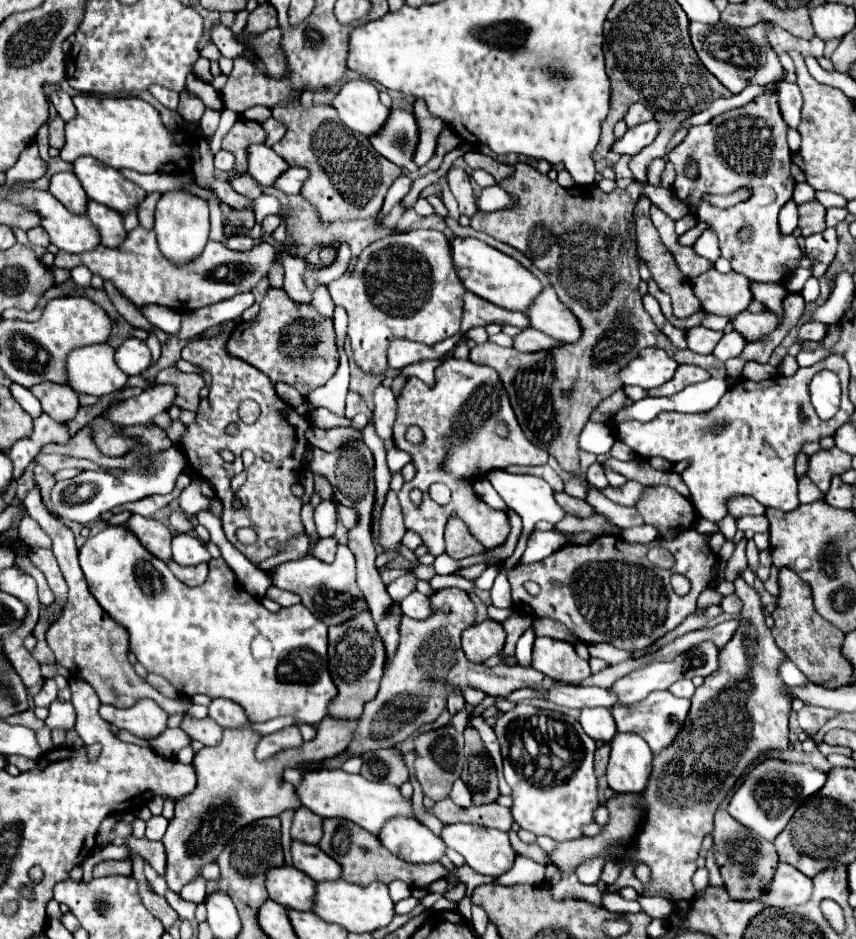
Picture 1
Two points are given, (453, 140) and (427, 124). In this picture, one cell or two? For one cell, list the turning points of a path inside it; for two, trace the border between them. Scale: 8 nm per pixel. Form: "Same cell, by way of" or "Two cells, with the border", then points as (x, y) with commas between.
Two cells, with the border (435, 155), (434, 152), (436, 149), (438, 136), (445, 127)

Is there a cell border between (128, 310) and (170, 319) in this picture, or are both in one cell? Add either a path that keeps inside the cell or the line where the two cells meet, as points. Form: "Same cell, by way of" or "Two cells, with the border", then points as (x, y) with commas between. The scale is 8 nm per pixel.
Two cells, with the border (139, 307), (142, 316), (147, 318), (150, 324), (153, 324), (156, 328), (163, 330), (169, 335)

